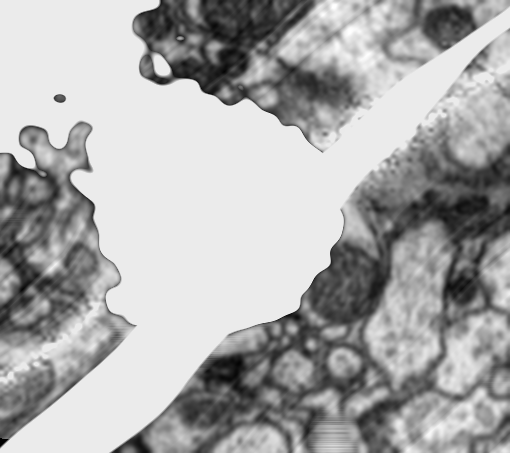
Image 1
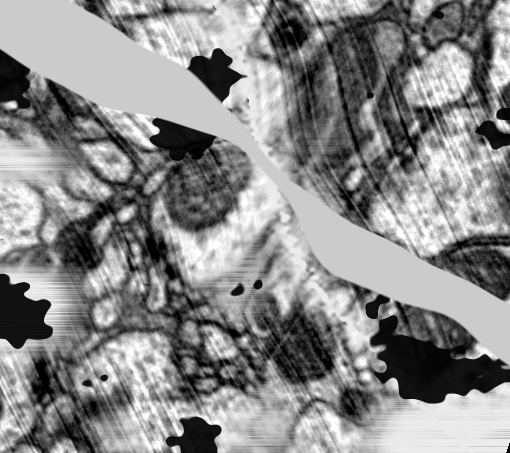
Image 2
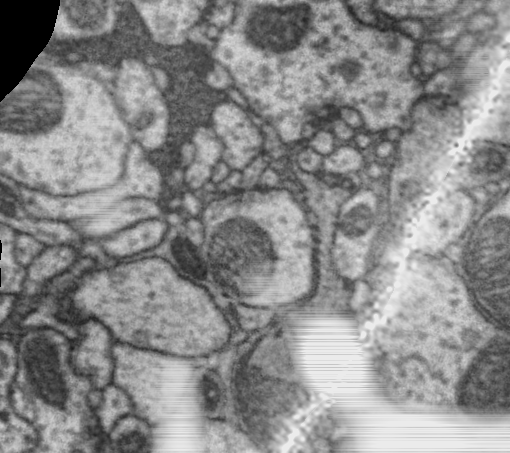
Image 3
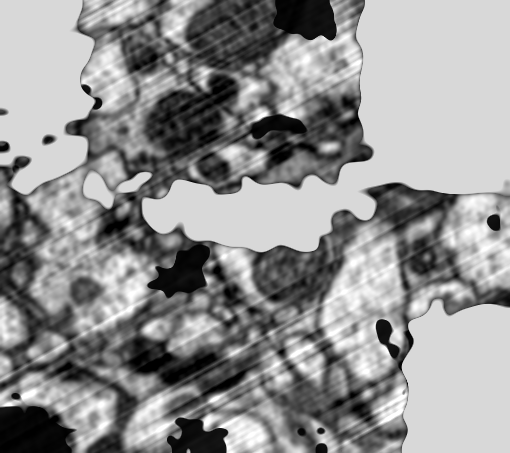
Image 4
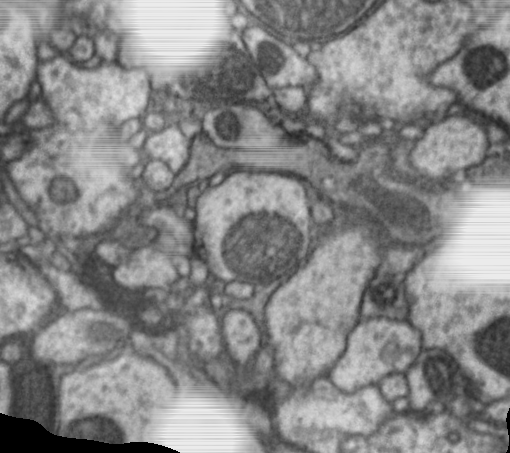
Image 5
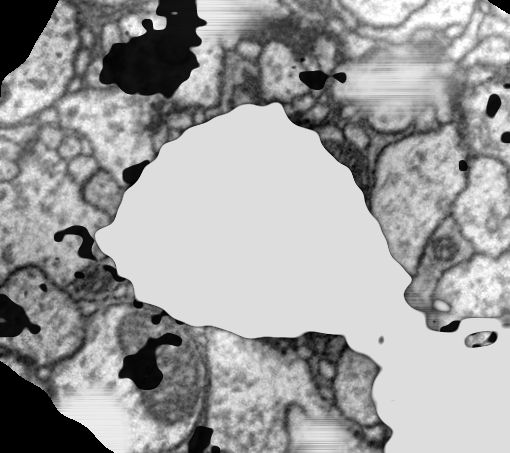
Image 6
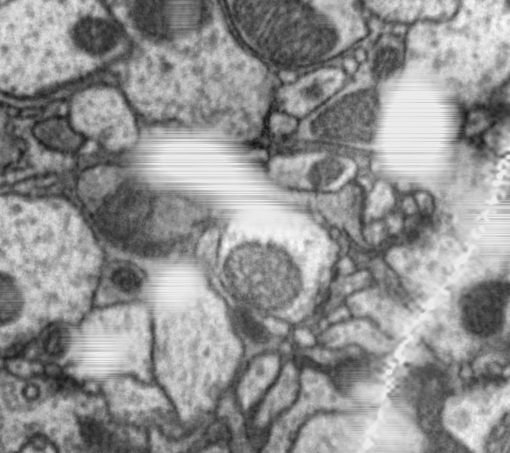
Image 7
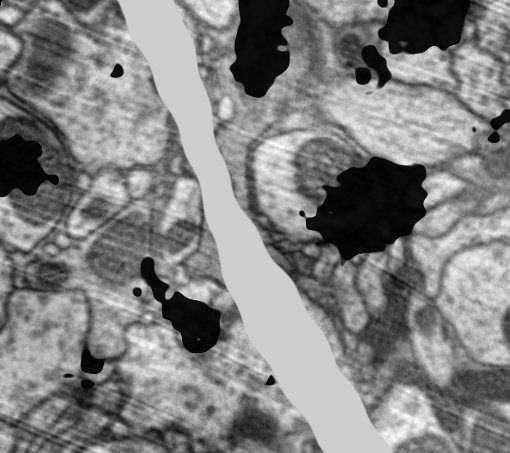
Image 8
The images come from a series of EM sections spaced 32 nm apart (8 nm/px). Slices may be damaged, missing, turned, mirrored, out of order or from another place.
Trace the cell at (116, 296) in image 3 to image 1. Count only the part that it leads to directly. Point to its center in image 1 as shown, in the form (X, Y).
(405, 328)

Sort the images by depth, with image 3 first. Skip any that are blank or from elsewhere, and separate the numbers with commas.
3, 7, 8, 2, 4, 5, 6, 1

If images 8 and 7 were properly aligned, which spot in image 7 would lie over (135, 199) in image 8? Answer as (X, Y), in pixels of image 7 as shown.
(298, 123)

